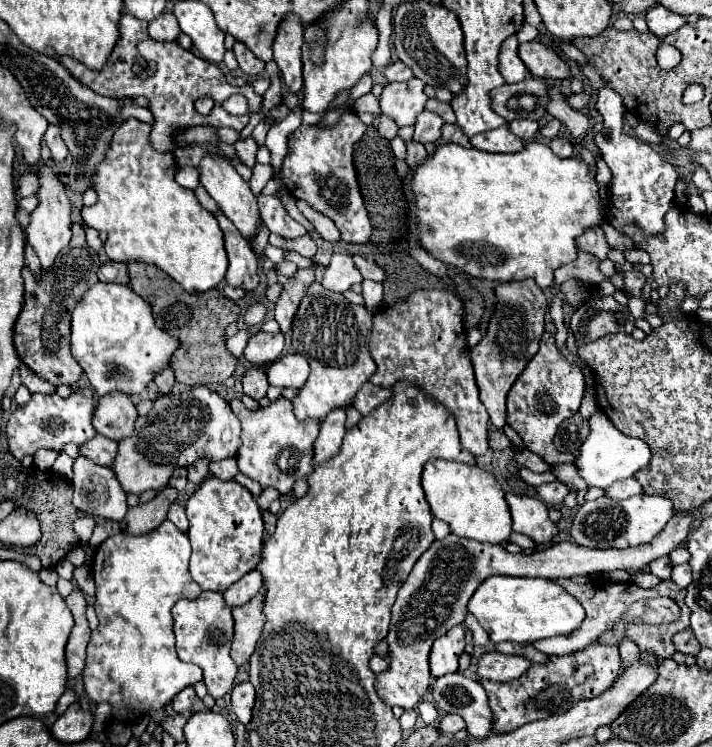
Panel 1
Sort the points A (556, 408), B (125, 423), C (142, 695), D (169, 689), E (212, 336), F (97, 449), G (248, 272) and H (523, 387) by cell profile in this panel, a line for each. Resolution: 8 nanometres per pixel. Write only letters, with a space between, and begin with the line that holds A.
A H
B
C D
E
F
G

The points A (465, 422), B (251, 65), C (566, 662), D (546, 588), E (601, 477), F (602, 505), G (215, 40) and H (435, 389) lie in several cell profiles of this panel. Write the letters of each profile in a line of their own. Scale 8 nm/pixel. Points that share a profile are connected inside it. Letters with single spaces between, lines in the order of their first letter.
A H
B
C
D
E
F
G

